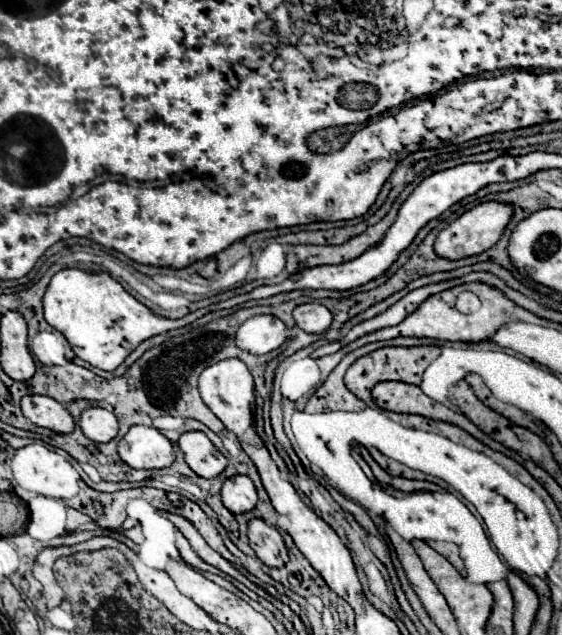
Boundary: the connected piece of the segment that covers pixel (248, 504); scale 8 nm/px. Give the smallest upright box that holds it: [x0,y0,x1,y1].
[221,475,257,515]

